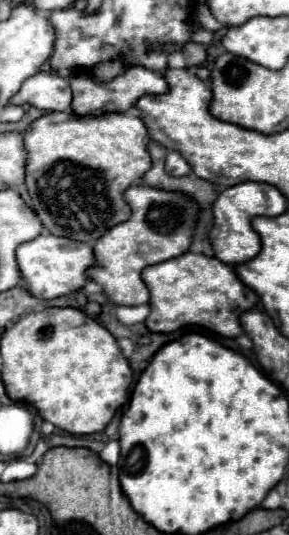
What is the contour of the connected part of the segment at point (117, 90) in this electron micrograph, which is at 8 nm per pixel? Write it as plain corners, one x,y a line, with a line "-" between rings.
141,65
129,67
125,73
121,73
119,77
115,77
109,83
93,81
93,77
89,77
89,73
83,71
71,79
71,85
73,85
73,105
71,107
73,107
73,113
77,113
77,115
103,115
103,113
111,113
111,111
127,111
127,109
135,107
137,99
141,99
143,95
169,93
169,85
167,85
165,77
157,71
145,69

